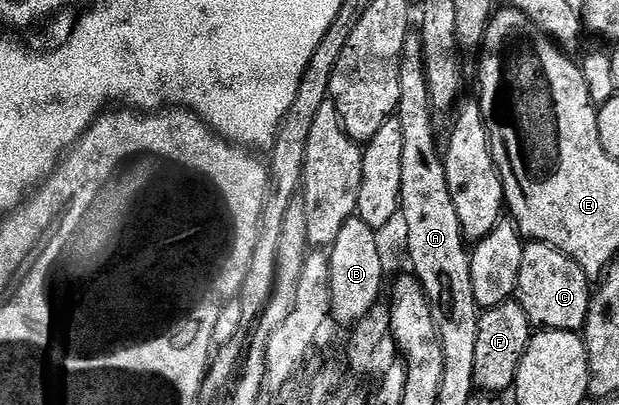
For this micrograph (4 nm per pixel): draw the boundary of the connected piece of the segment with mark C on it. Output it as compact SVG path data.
M540 241L524 244L517 290L519 306L540 330L556 329L570 333L582 330L589 315L589 303L593 292L589 274L569 255L557 247Z

